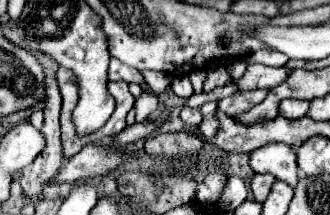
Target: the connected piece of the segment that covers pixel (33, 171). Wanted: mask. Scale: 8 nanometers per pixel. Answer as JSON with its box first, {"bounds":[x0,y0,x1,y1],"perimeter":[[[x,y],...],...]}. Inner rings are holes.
{"bounds":[20,52,62,196],"perimeter":[[[34,52],[34,56],[40,60],[40,66],[44,68],[44,76],[46,76],[44,124],[42,124],[42,132],[46,136],[46,148],[28,168],[28,176],[20,178],[20,186],[28,196],[38,196],[42,192],[42,188],[54,180],[54,176],[62,164],[60,122],[58,122],[62,98],[60,98],[58,82],[56,82],[58,64],[52,60],[52,56],[44,56],[44,52]],[[26,184],[32,184],[32,188],[26,190]]]}

